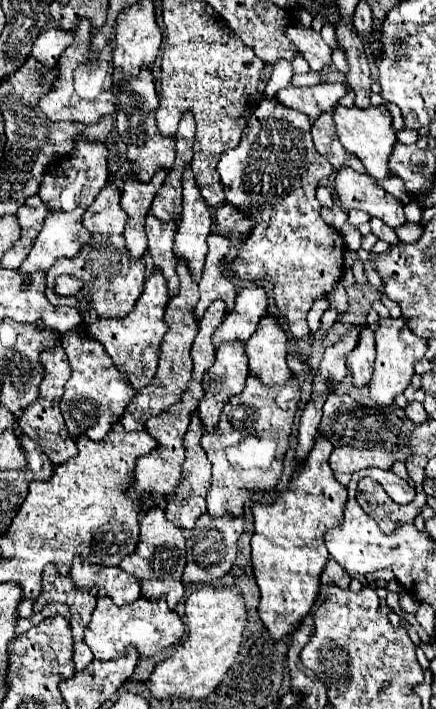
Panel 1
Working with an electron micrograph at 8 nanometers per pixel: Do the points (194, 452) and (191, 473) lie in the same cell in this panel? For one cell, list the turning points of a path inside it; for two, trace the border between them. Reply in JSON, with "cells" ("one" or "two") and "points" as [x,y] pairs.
{"cells":"one","points":[[195,463]]}

